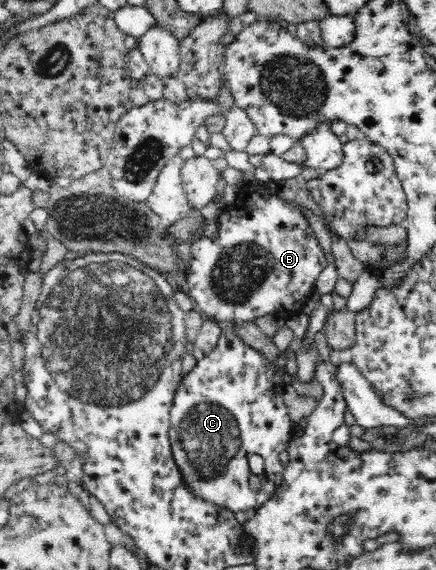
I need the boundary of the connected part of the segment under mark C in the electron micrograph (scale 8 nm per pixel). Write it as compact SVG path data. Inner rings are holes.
M230 331L224 332L216 349L212 351L211 354L208 354L208 356L205 355L202 360L198 360L195 368L184 376L183 380L180 381L180 384L176 386L177 390L170 408L170 428L168 430L168 436L170 439L172 458L182 474L182 483L194 493L194 497L204 499L204 501L214 504L214 507L225 508L227 511L236 514L240 511L248 511L249 509L261 507L274 496L279 484L282 484L284 476L284 466L282 466L278 456L280 456L281 452L287 450L287 446L294 438L295 424L288 416L289 410L284 405L283 400L286 383L285 372L280 369L274 361L266 359L261 352L253 350L250 346L244 344L236 334ZM250 454L260 454L260 456L264 458L265 470L259 475L262 483L260 492L252 491L250 486L248 486L248 478L250 476L248 456L250 456Z

